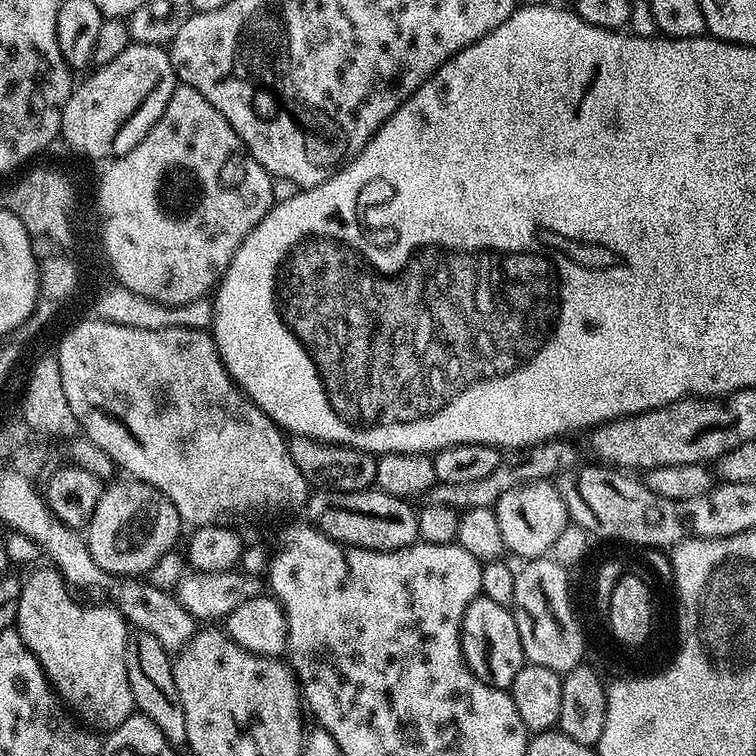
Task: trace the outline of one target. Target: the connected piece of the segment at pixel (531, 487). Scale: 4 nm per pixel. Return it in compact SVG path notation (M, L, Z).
M547 480L523 484L514 490L506 490L494 505L498 526L502 530L504 547L509 553L524 558L540 558L551 553L555 540L570 524L566 502L559 487Z

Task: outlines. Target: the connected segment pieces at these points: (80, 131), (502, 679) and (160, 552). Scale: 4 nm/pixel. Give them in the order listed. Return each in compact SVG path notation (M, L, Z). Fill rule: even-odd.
M132 42L122 54L118 54L118 58L114 58L114 62L97 67L95 71L81 88L79 85L68 97L60 119L60 136L78 155L111 162L138 146L140 139L155 126L158 118L162 118L178 87L176 69L172 66L171 55L161 45Z
M482 594L466 608L460 627L460 649L468 669L482 682L501 690L511 689L514 678L518 678L518 670L526 663L513 609L498 606L498 602L490 602L490 598Z
M132 478L129 484L116 484L100 496L92 508L86 529L89 554L102 570L115 577L140 578L148 572L172 547L180 536L182 521L178 510L157 488L141 484Z

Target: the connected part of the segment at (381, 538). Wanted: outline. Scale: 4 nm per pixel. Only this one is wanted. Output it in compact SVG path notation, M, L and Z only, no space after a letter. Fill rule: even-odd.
M377 488L354 494L326 492L320 489L309 495L306 513L309 520L331 540L347 547L374 549L376 552L396 552L408 548L419 539L417 513L407 501L394 498Z

